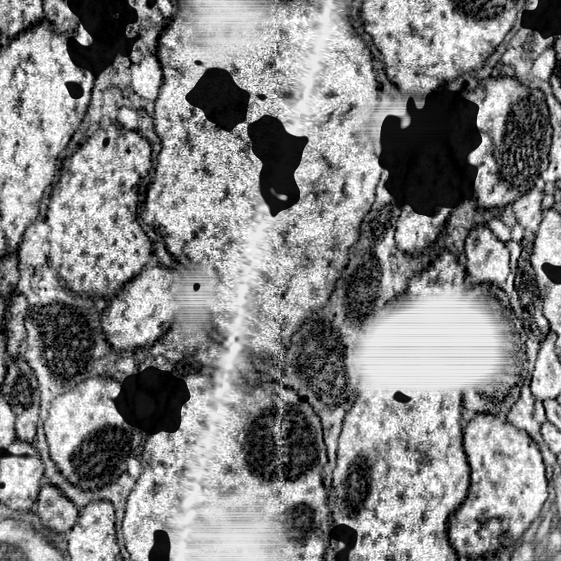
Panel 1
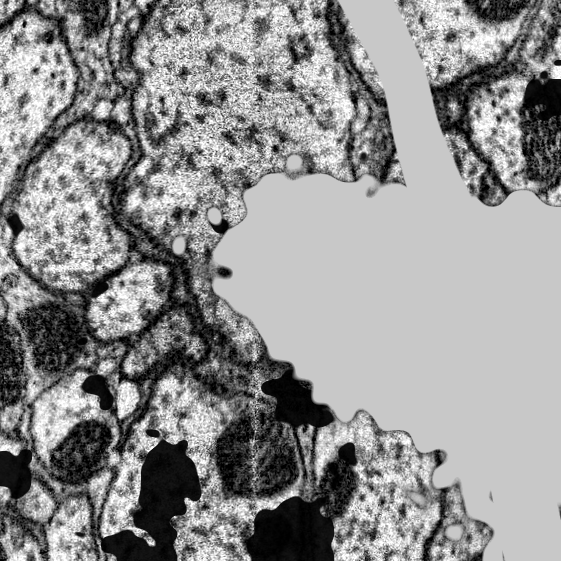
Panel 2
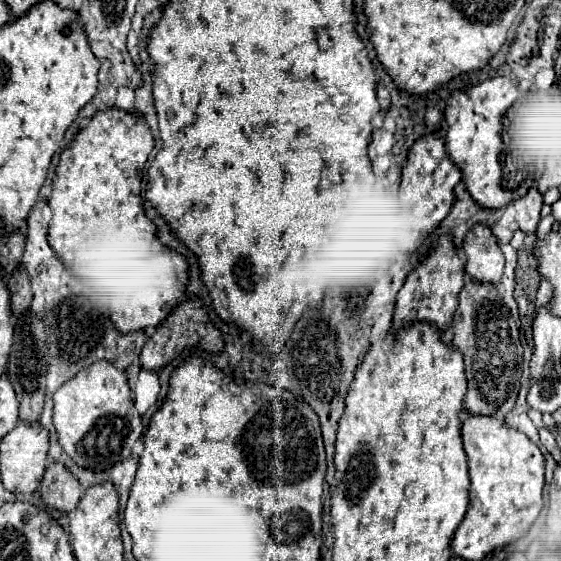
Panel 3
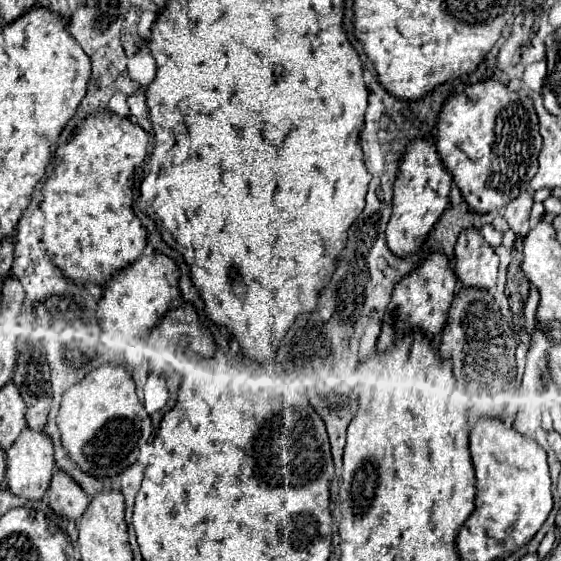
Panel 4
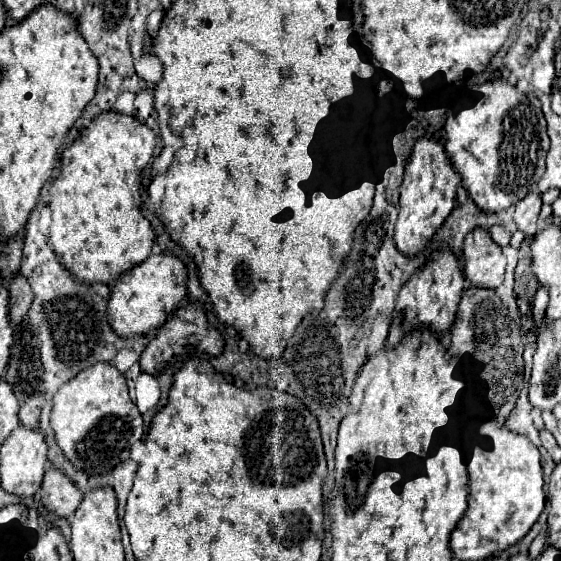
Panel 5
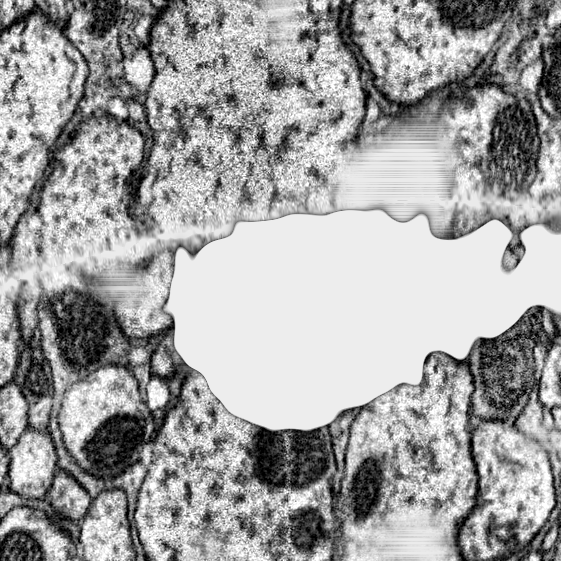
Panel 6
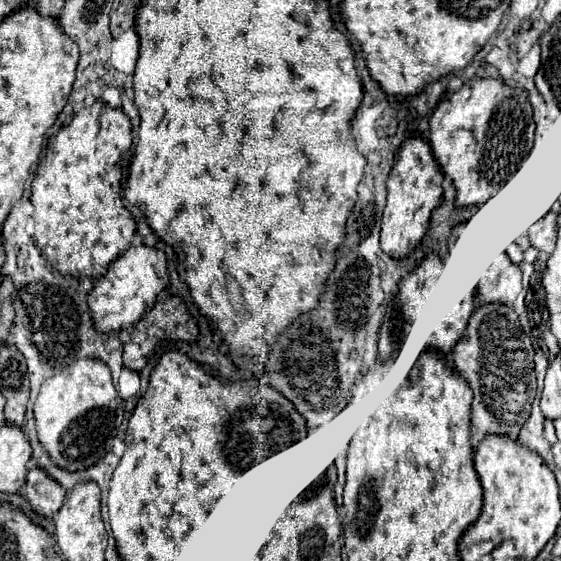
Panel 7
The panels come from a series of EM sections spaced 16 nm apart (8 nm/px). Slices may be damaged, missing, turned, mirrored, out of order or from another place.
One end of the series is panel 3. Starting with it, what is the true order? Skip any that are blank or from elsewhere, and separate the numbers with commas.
3, 2, 5, 4, 6, 1, 7

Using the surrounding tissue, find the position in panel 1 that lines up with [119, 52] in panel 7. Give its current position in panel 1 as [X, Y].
[139, 78]

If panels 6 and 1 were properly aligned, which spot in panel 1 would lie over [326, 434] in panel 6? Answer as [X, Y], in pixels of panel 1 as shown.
[318, 426]

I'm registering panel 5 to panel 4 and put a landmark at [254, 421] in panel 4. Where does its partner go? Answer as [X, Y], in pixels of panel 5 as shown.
[246, 420]

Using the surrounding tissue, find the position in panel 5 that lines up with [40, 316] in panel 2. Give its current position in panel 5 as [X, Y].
[65, 306]

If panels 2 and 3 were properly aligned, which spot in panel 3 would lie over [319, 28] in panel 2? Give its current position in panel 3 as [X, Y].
[343, 19]

